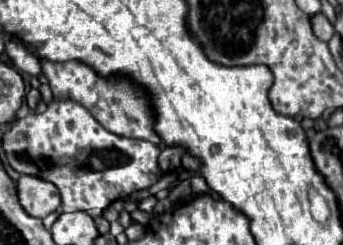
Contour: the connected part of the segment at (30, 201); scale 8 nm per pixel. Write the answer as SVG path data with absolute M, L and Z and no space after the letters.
M20 175L18 199L28 215L40 219L44 219L60 207L60 193L56 185L34 175Z

